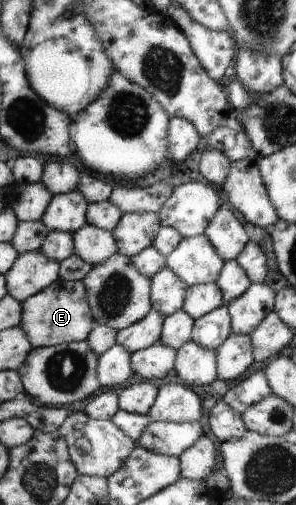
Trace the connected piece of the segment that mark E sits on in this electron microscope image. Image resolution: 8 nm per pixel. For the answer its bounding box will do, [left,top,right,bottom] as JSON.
[20,278,97,348]

